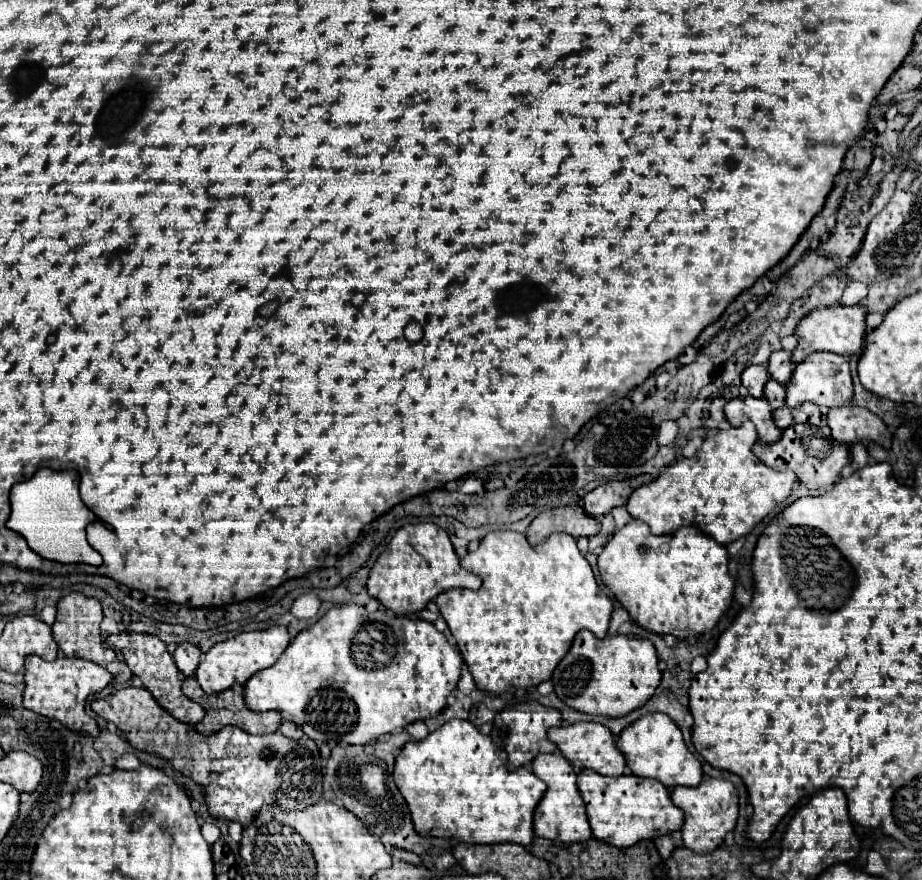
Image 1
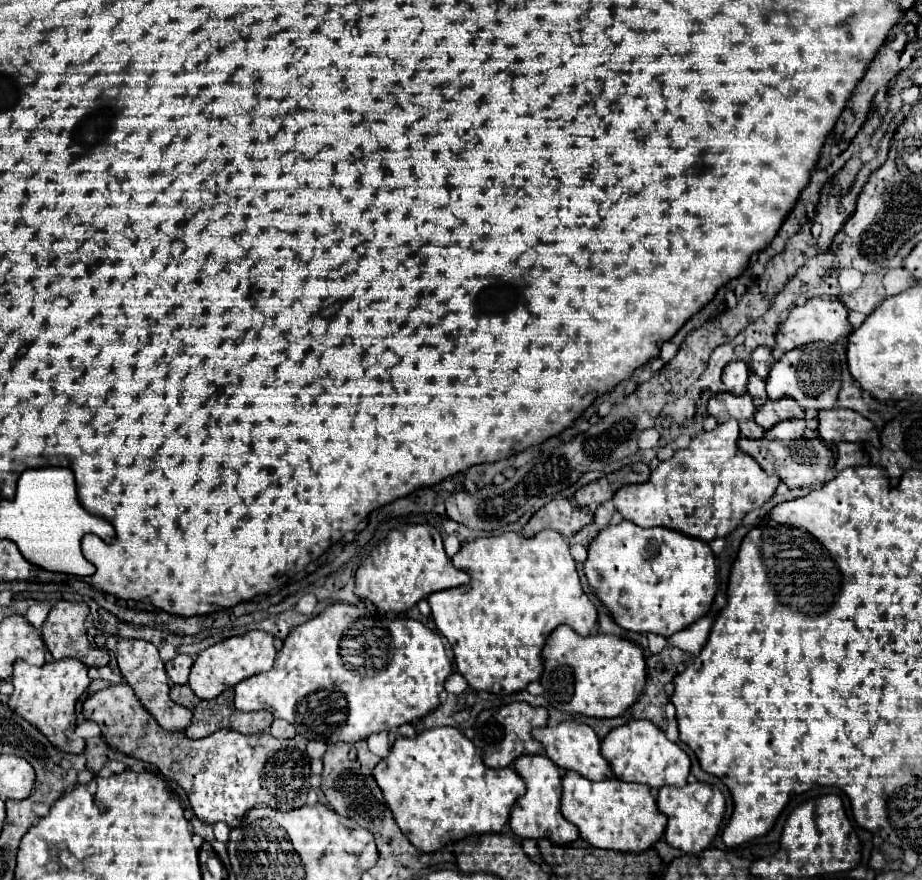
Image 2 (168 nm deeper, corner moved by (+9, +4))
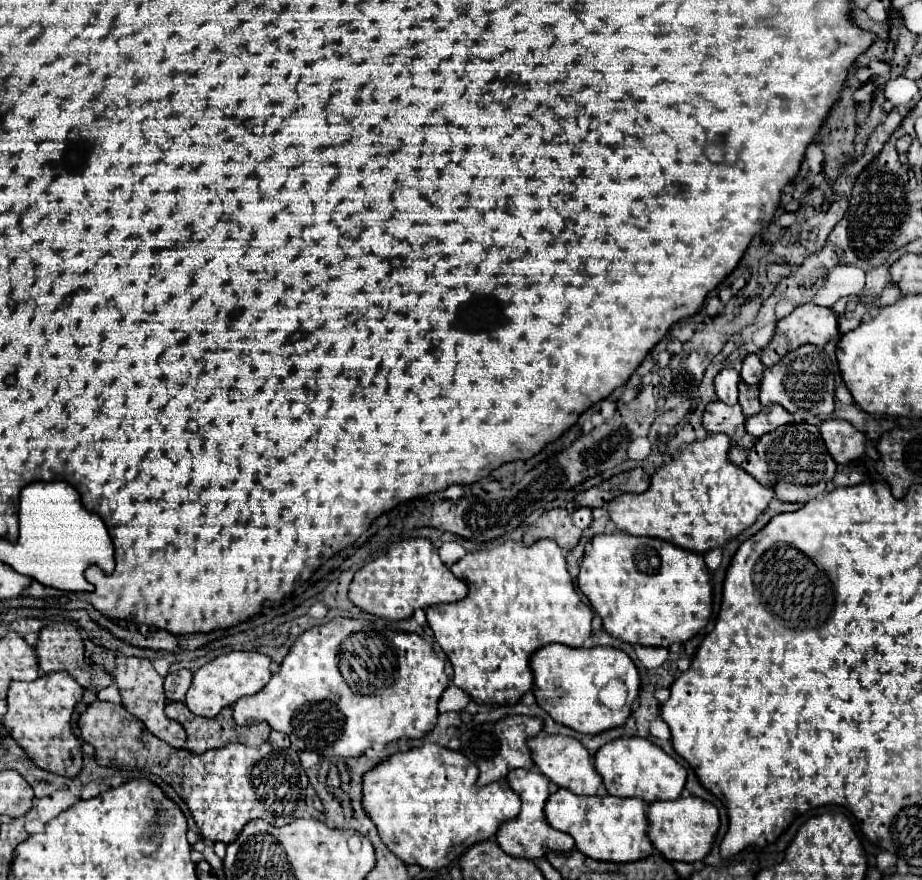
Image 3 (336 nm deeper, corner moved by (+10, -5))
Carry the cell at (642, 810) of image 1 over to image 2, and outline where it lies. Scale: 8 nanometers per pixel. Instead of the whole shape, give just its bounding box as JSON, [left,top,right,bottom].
[560,771,668,853]

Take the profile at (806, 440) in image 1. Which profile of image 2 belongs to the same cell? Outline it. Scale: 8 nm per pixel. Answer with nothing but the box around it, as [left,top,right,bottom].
[738,419,832,489]

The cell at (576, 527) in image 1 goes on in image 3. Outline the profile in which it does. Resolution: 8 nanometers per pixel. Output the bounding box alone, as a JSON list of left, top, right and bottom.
[523,508,591,550]

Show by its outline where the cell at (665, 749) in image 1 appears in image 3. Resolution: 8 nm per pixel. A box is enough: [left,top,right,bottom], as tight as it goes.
[595,738,687,802]

